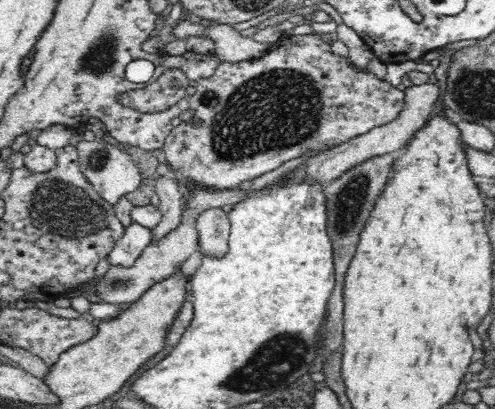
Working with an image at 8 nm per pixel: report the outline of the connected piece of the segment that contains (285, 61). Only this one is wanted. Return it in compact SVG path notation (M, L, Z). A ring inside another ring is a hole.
M317 34L294 37L283 35L276 43L269 46L267 52L259 58L241 62L221 61L210 77L197 81L192 85L192 90L187 97L187 101L187 108L190 108L193 116L171 129L169 137L165 140L164 146L162 147L163 155L161 158L176 173L177 178L175 180L184 190L183 204L185 204L186 194L195 185L206 189L237 189L243 181L252 181L255 178L263 176L263 174L267 174L267 172L279 168L282 164L290 160L307 154L307 152L317 152L327 147L335 147L341 143L348 142L357 135L369 132L369 130L376 126L383 126L384 124L390 123L393 119L397 118L405 105L404 91L402 89L394 87L386 80L377 79L369 70L365 71L365 69L359 69L359 67L353 66L348 58L335 55L331 51L331 45L321 39L321 36Z

